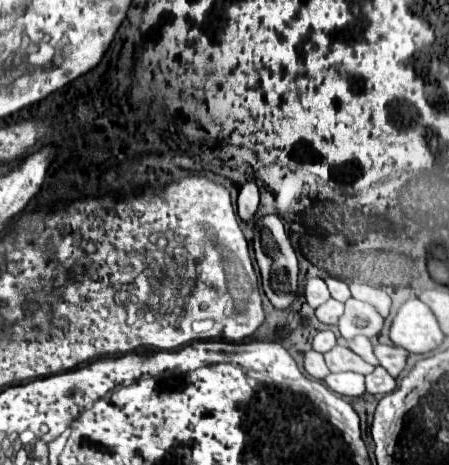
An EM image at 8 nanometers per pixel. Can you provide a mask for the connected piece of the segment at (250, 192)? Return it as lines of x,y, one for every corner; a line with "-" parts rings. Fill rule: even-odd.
247,182
237,198
237,208
239,208
239,218
243,222
255,222
257,210
259,210
259,188
255,182

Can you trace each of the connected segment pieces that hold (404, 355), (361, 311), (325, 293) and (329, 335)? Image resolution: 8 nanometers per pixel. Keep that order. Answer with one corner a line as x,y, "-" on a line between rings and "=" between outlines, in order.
377,344
375,346
375,356
379,360
379,364
389,372
393,374
395,378
405,370
407,366
407,358
409,358
409,352
399,348
399,346
385,346
385,344
=
351,298
345,304
345,314
339,320
339,332
345,340
353,340
355,336
379,336
383,330
383,318
377,314
377,310
371,304
359,302
=
309,278
305,284
305,298
311,308
319,308
323,302
329,300
329,290
325,280
321,278
=
323,330
323,332
319,332
319,334
313,338
313,350
315,350
315,352
321,352
321,354
329,352
335,344
337,344
337,340
335,340
335,334
333,334
331,330

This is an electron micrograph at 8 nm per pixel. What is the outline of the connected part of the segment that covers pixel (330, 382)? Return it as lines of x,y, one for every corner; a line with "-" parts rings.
341,372
341,374
329,374
325,378
325,384
341,394
341,396
347,396
347,398
359,398
363,396
367,390
365,390
365,378
361,374
349,374
349,372

